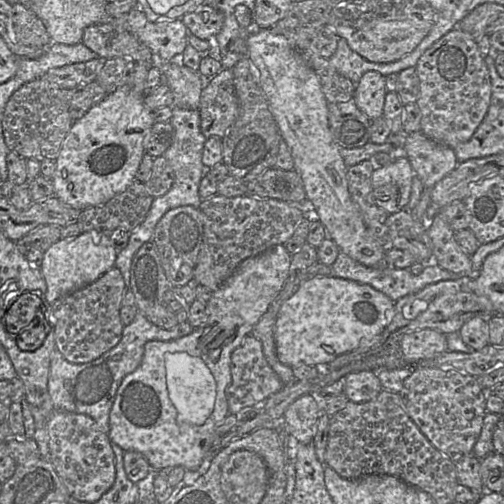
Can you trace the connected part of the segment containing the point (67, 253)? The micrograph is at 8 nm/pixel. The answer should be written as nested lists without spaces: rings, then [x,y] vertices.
[[[97,231],[83,232],[75,238],[61,238],[44,251],[39,269],[46,283],[46,300],[52,304],[57,299],[86,287],[115,266],[118,251],[109,234]]]

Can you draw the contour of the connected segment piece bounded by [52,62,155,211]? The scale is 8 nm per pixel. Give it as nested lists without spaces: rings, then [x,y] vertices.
[[[147,62],[135,63],[131,81],[115,92],[107,94],[80,119],[73,122],[55,159],[56,167],[52,176],[54,196],[64,204],[81,211],[102,205],[125,191],[135,181],[136,173],[145,154],[145,142],[149,130],[155,123],[152,116],[153,110],[150,110],[144,103],[144,85],[149,67]]]

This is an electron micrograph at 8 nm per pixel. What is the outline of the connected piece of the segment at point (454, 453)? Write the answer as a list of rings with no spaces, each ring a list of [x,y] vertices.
[[[415,366],[399,393],[408,415],[435,448],[454,462],[473,452],[488,412],[486,392],[477,377],[457,370]]]

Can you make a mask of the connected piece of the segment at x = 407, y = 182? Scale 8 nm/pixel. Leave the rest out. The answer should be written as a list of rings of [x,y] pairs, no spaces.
[[[407,157],[375,169],[371,177],[374,202],[389,214],[401,211],[409,202],[414,175]]]

